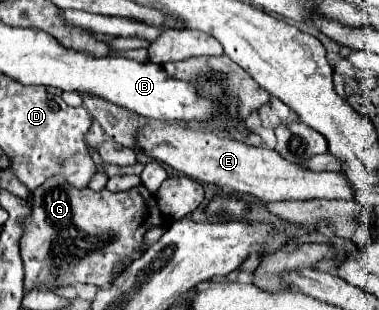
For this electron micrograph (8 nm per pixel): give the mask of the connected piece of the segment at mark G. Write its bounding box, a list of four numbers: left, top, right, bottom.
[21,177,163,291]

